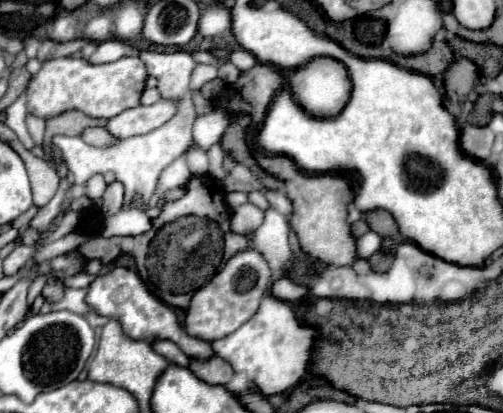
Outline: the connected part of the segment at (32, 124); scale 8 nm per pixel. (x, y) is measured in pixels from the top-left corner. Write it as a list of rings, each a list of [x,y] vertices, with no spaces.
[[[28,114],[26,124],[28,124],[28,130],[30,130],[32,138],[34,138],[36,144],[42,148],[42,138],[44,138],[44,120],[38,120],[36,116],[30,116],[30,114]]]

